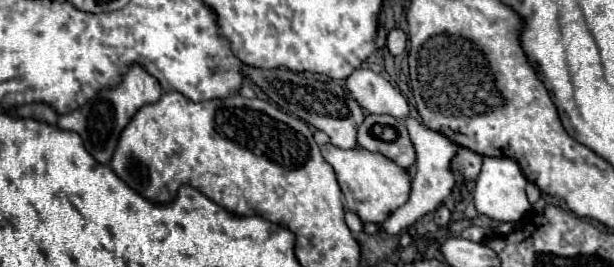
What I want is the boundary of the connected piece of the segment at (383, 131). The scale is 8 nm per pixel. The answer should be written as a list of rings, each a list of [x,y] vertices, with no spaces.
[[[367,115],[357,131],[357,141],[363,149],[381,153],[407,171],[415,163],[415,149],[407,127],[391,115]]]

